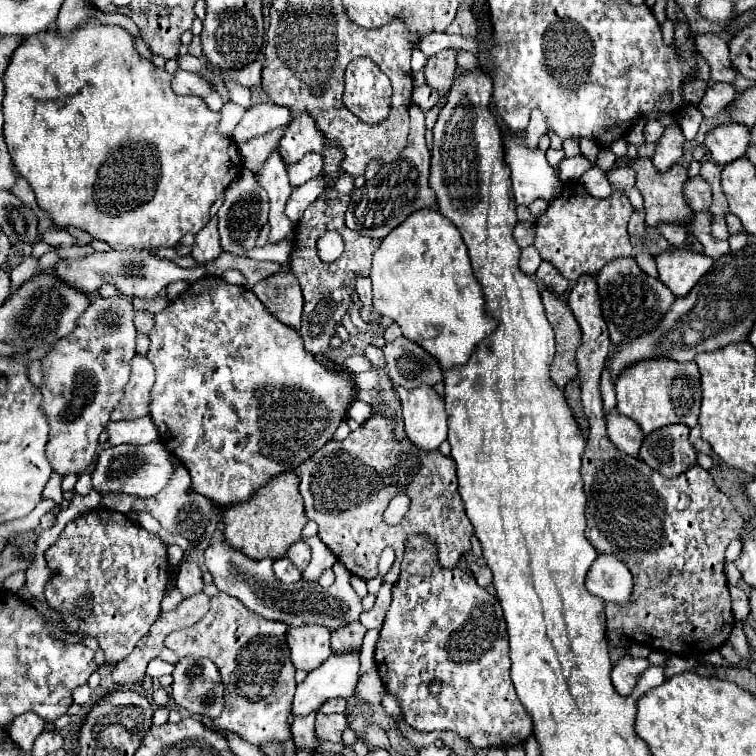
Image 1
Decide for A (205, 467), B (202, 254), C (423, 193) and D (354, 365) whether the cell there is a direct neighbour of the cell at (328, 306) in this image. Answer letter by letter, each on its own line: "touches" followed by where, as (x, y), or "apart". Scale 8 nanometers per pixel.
A: touches (305, 347)
B: apart
C: touches (353, 229)
D: apart

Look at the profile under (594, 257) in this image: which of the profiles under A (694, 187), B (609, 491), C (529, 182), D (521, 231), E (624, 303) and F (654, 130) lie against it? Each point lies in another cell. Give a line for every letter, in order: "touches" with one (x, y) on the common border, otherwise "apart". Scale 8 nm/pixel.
A: apart
B: touches (585, 273)
C: touches (559, 193)
D: touches (534, 234)
E: touches (613, 259)
F: apart

